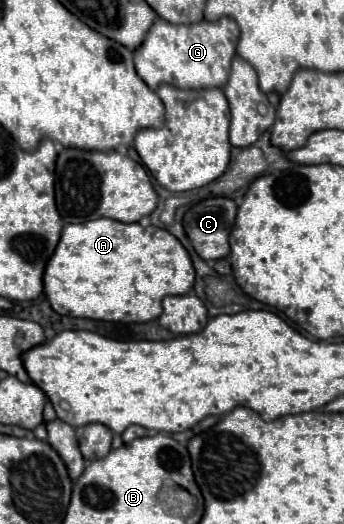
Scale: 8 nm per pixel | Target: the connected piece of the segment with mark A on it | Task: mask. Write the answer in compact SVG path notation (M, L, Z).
M94 219L88 223L78 223L78 225L66 225L60 237L60 243L52 255L52 259L46 265L46 273L44 273L44 293L52 305L52 309L60 315L72 315L72 317L88 317L88 319L96 319L96 321L112 321L112 323L146 323L156 319L162 313L162 299L168 295L186 295L196 279L196 271L192 265L192 259L188 255L188 251L182 247L182 243L166 229L148 225L142 227L140 223L120 223L116 219Z

